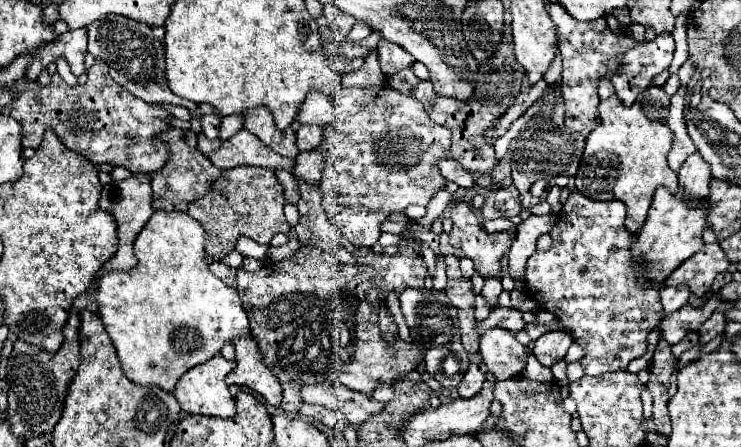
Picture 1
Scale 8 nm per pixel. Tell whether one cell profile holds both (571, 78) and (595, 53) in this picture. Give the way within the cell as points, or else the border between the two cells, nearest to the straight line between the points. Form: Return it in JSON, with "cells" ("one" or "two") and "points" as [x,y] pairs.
{"cells":"one","points":[[589,68]]}

